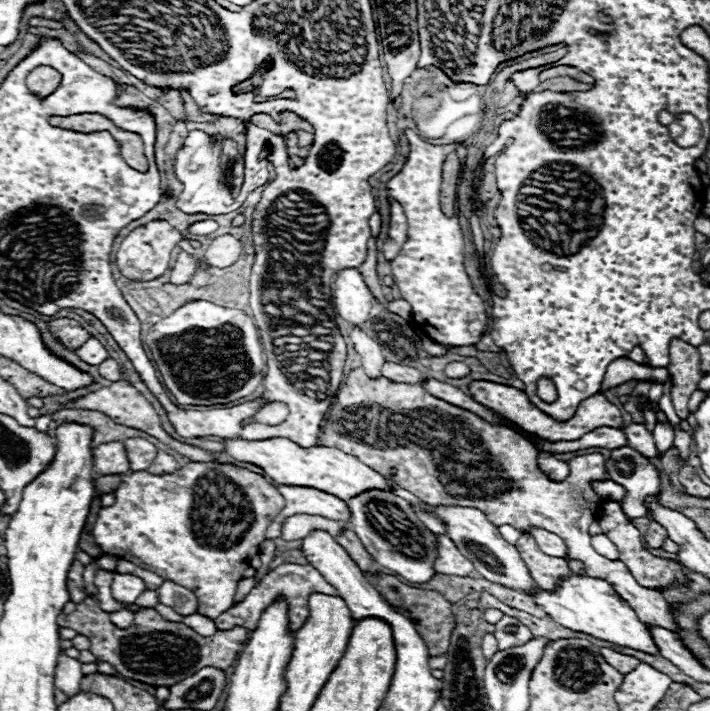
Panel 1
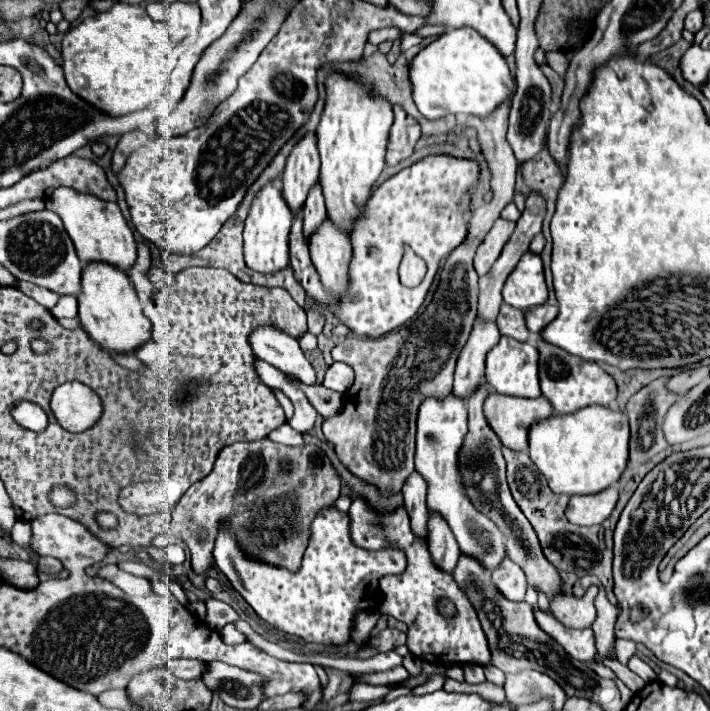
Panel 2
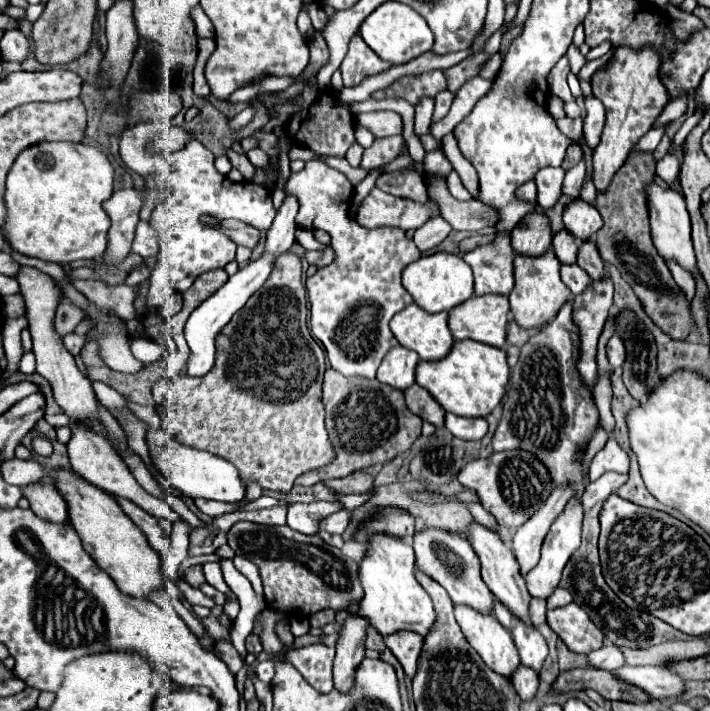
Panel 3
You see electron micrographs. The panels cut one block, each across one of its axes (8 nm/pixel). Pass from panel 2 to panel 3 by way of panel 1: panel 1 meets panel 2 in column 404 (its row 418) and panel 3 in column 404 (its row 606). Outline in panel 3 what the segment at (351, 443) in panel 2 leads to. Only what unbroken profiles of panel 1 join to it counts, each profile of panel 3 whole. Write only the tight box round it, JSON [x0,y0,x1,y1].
[384,632,424,680]

